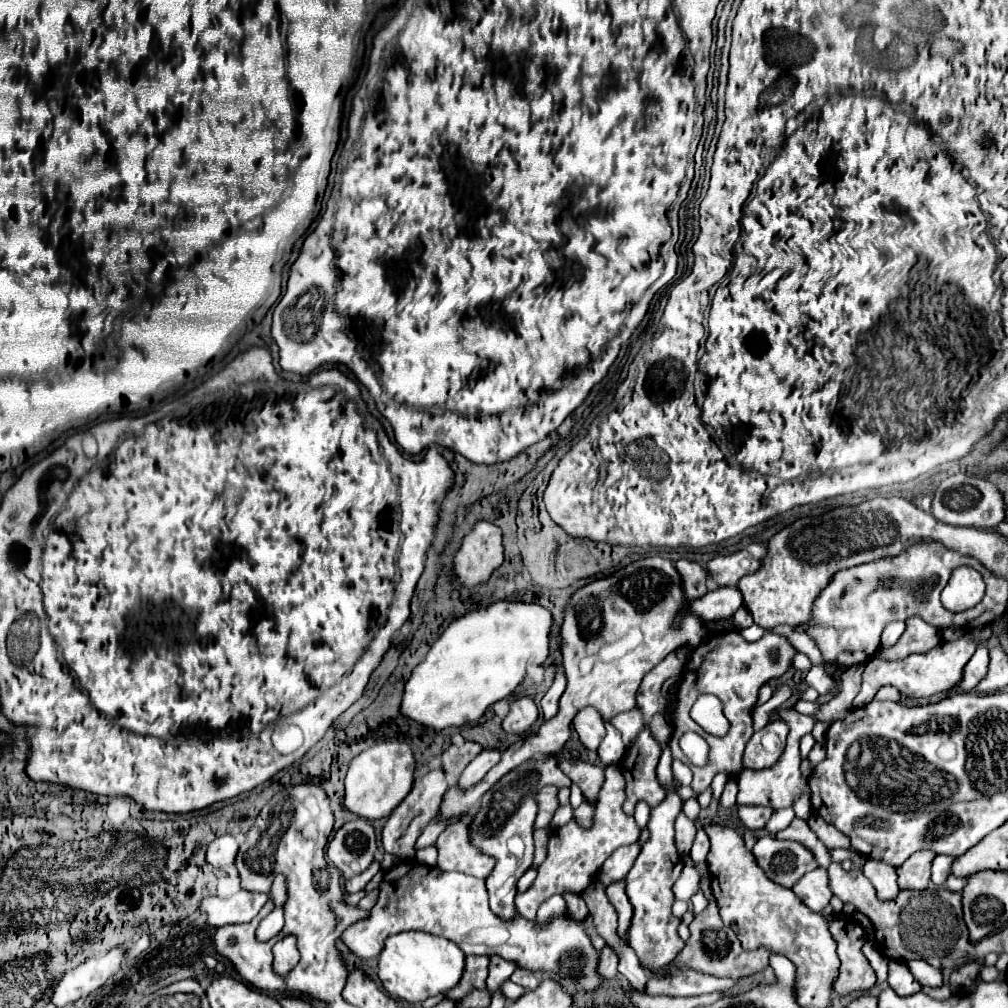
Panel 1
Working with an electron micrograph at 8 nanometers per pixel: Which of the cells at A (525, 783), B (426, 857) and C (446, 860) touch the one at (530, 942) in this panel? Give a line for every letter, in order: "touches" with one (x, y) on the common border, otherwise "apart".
A: touches (490, 907)
B: touches (422, 864)
C: touches (458, 871)

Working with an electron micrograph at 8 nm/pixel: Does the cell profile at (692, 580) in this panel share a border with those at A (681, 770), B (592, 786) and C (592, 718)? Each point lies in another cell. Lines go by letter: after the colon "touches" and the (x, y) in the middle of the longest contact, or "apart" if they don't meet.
A: apart
B: apart
C: apart

